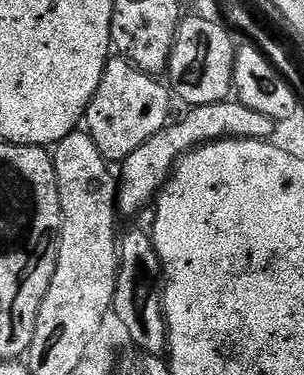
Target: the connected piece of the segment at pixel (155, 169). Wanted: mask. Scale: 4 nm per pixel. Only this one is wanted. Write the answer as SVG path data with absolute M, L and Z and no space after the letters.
M227 99L220 103L195 105L185 110L187 113L177 121L171 120L148 143L143 143L120 162L122 177L117 178L118 199L116 208L123 218L134 217L141 209L149 210L161 188L170 180L174 166L186 154L197 149L199 145L208 145L211 141L270 141L278 127L278 122L244 107L236 99Z

